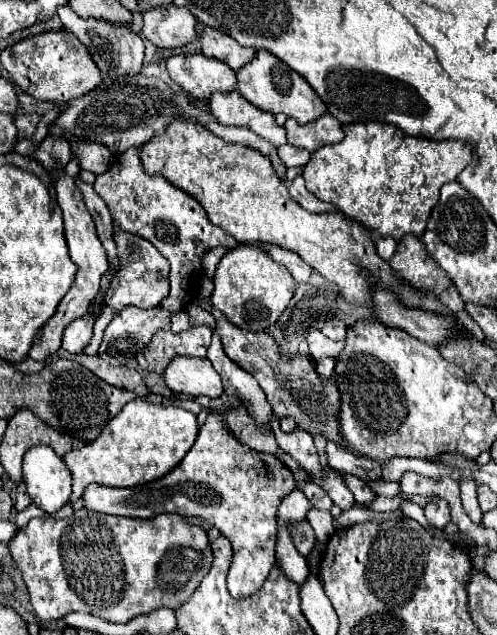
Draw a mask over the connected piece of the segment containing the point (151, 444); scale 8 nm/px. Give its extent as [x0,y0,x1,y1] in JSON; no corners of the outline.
[64,399,198,501]

